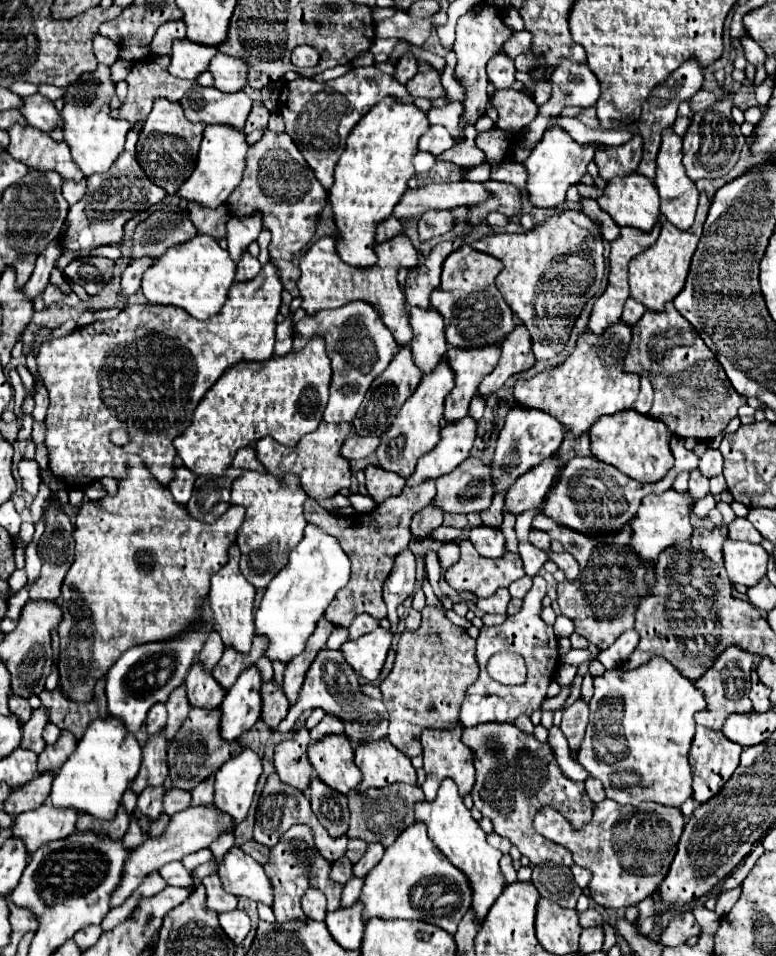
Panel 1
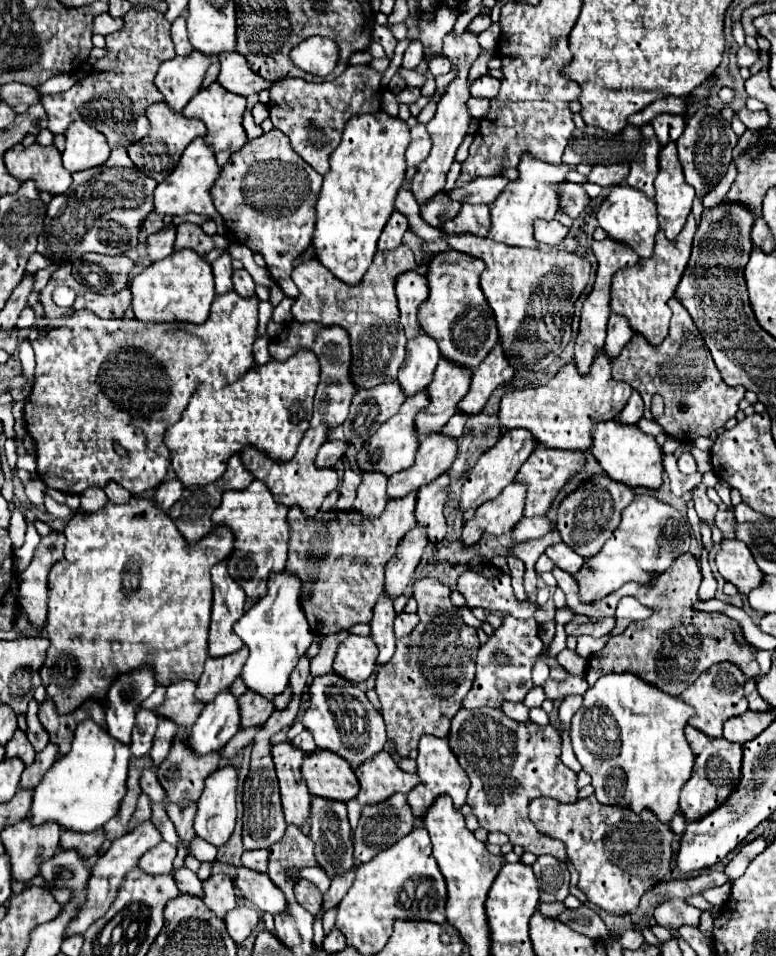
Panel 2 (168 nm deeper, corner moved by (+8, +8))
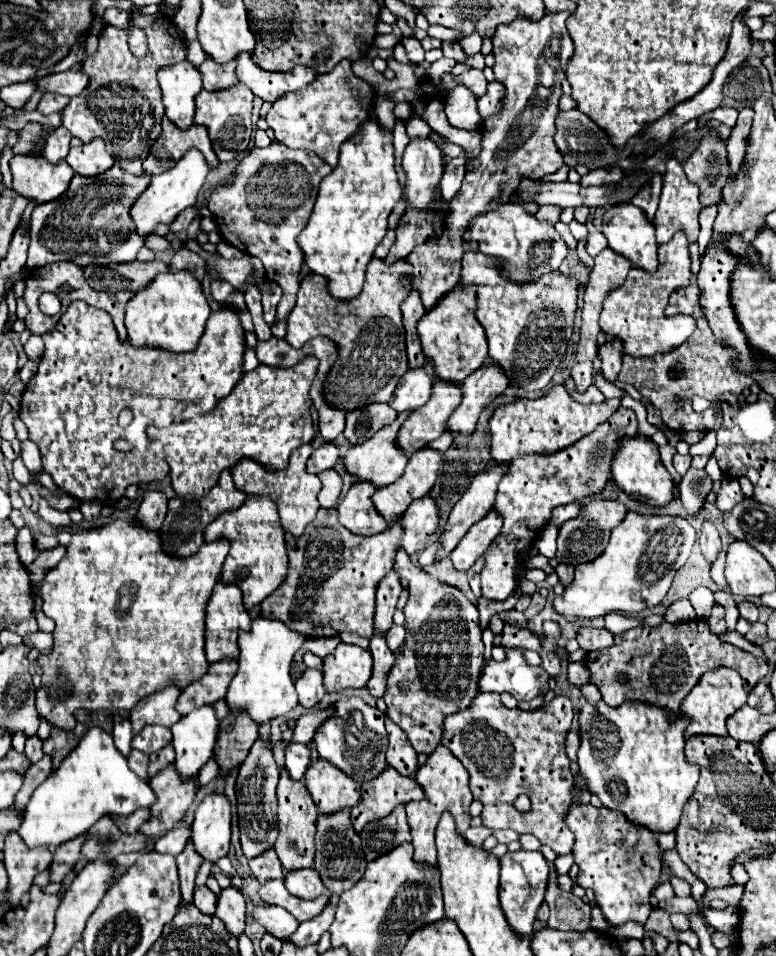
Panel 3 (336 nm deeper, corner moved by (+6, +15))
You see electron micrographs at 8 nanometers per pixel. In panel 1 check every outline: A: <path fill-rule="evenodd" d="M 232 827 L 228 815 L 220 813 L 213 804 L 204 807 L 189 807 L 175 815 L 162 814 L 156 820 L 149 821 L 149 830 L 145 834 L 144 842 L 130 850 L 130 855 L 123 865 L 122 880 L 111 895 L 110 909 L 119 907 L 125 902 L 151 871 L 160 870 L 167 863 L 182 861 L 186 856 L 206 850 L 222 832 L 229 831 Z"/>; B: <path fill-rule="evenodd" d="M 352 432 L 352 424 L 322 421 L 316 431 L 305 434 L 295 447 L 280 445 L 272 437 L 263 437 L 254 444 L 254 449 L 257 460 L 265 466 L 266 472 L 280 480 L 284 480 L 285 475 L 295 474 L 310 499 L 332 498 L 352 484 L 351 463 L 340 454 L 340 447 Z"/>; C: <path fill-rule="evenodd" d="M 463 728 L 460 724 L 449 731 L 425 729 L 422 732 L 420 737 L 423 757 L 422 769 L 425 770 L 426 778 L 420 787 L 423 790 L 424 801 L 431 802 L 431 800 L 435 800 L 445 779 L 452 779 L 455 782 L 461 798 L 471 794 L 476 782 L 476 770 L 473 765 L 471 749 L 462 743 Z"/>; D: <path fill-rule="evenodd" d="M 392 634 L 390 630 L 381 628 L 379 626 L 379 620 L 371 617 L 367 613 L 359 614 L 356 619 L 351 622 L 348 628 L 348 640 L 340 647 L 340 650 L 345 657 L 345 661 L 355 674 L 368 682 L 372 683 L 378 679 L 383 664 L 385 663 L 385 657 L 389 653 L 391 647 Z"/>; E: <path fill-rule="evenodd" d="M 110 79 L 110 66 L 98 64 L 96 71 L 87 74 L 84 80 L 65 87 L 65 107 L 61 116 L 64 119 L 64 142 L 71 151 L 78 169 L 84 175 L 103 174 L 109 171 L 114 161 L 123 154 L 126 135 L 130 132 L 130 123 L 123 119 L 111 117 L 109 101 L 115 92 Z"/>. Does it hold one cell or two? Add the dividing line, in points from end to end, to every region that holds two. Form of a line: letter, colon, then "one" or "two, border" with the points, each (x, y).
A: two, border (169, 816), (165, 828), (160, 834), (156, 837), (145, 837)
B: one
C: one
D: two, border (379, 626), (354, 639), (348, 640)
E: one

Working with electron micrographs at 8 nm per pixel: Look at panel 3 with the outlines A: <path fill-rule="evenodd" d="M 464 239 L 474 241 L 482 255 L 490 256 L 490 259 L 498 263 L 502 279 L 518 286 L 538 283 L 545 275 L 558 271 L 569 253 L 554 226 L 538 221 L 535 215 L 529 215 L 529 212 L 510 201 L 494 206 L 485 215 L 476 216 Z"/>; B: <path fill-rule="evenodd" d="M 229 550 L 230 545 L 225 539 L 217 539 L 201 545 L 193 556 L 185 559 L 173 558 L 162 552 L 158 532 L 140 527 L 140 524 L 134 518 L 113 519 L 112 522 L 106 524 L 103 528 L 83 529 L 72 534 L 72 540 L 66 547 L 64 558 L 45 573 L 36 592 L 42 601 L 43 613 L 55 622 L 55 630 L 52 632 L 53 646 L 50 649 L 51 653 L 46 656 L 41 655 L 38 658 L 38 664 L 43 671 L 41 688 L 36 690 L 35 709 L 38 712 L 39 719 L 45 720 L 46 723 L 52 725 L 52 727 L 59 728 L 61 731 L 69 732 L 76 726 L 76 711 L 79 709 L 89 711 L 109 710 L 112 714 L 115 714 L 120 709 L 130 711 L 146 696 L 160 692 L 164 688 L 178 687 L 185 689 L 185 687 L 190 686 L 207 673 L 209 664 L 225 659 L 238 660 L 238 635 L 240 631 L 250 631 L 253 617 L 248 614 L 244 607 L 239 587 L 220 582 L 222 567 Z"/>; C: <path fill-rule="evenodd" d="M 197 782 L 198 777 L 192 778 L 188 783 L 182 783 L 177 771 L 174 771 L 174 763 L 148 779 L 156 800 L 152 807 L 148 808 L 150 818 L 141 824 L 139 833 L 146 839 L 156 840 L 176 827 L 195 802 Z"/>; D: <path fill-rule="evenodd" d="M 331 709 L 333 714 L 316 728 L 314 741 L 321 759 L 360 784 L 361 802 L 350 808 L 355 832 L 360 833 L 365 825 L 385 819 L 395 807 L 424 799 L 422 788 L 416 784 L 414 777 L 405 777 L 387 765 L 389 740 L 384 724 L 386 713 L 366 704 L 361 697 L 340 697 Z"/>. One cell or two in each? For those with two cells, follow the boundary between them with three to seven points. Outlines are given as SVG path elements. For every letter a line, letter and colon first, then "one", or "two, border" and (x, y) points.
A: one
B: two, border (219, 581), (212, 588), (204, 609), (203, 647), (205, 658), (209, 663)
C: one
D: two, border (388, 767), (374, 779), (363, 782), (360, 785)

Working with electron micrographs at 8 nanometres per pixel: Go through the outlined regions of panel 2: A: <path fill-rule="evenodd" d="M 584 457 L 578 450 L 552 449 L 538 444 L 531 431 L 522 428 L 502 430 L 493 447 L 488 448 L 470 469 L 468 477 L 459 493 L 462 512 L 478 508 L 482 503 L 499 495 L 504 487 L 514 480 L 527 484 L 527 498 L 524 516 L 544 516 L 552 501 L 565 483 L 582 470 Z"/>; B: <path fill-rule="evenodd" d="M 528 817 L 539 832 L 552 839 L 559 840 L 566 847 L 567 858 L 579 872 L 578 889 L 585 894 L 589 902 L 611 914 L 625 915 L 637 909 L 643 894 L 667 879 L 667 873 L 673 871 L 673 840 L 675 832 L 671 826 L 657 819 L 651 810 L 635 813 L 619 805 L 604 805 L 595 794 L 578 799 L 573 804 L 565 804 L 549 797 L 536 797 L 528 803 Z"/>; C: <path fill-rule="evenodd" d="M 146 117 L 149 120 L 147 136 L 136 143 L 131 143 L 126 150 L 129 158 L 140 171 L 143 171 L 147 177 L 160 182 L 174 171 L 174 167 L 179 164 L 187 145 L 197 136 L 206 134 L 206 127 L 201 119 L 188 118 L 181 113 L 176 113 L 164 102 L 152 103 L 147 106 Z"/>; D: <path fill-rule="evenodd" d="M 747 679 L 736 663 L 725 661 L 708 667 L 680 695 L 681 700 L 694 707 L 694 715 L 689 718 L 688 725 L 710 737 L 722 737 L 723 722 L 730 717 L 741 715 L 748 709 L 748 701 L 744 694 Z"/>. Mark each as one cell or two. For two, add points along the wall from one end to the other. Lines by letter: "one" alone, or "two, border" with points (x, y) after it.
A: two, border (539, 445), (519, 467), (515, 475), (516, 479)
B: one
C: one
D: one

